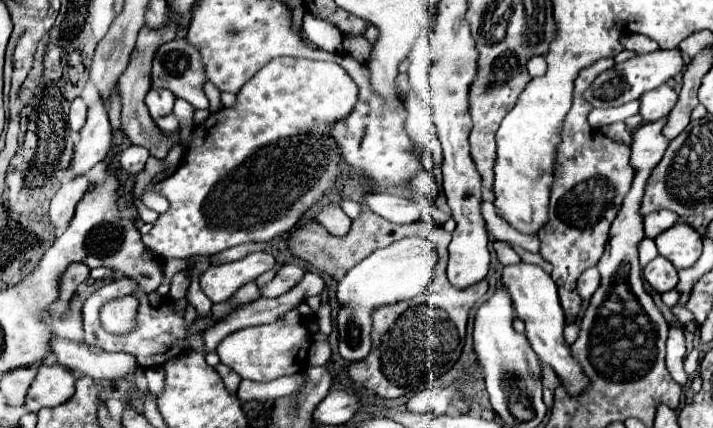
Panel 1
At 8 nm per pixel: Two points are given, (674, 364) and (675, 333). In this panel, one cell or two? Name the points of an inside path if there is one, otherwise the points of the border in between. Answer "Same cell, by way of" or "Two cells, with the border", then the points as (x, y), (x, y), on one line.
Same cell, by way of (673, 349)

